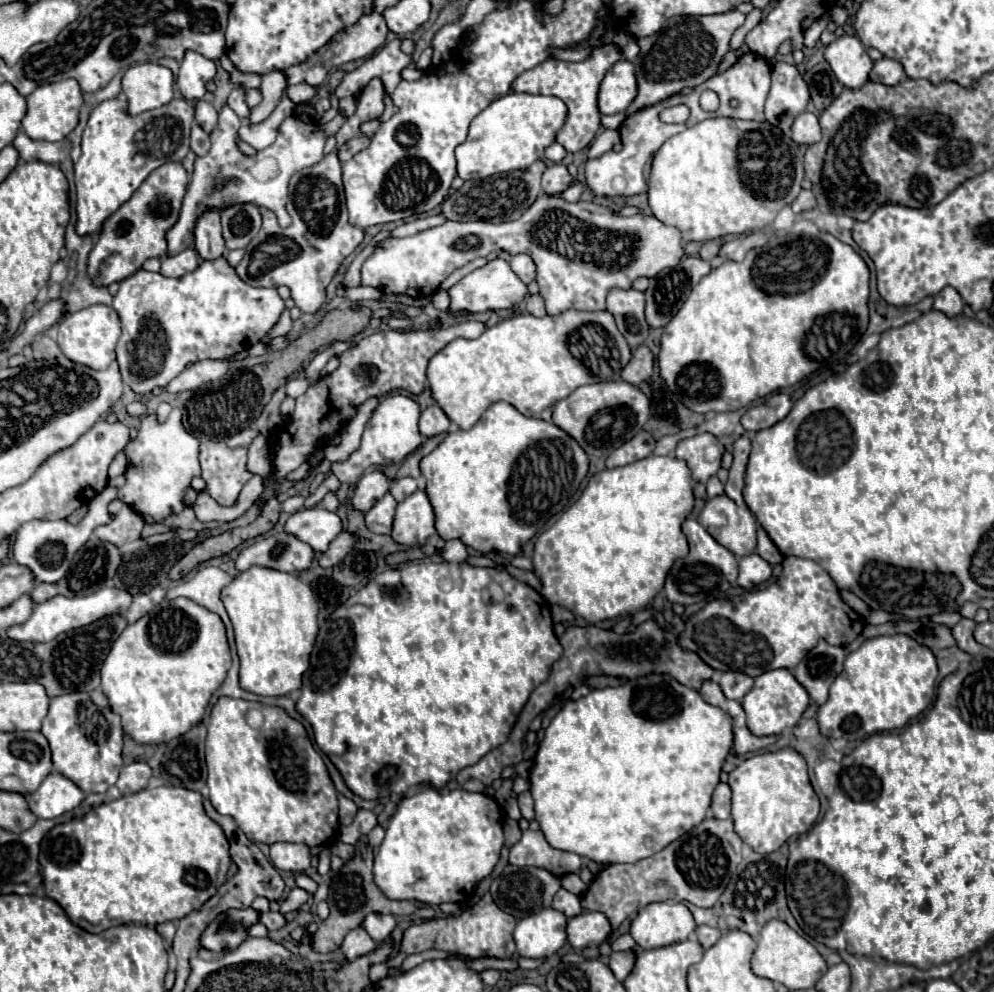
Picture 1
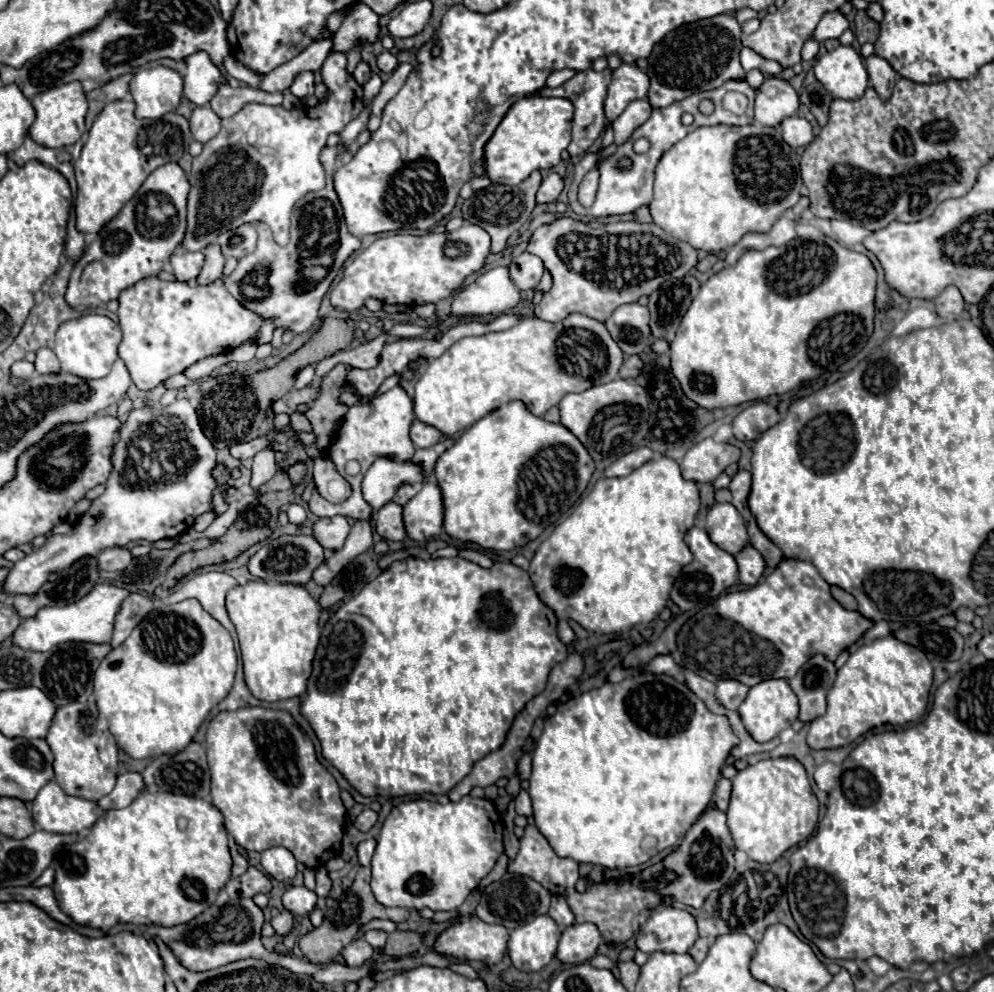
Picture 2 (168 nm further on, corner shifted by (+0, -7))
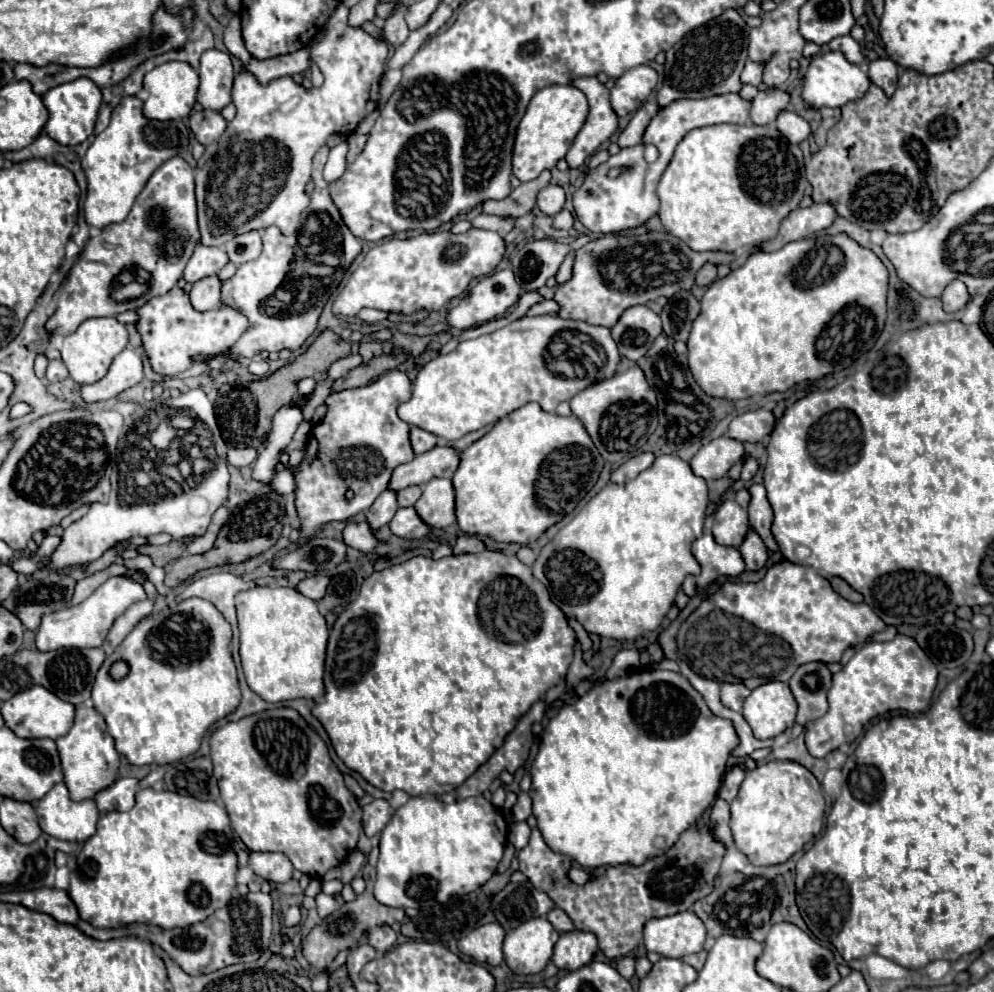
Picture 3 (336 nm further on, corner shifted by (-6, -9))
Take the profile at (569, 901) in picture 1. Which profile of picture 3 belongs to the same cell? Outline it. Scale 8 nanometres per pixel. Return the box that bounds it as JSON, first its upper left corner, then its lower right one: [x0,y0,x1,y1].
[547,908,575,934]

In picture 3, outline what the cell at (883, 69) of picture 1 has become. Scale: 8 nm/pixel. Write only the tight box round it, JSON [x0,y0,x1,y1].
[867,58,899,96]

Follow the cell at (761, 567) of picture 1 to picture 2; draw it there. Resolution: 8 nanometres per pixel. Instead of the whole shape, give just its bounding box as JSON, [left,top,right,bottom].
[735,544,765,586]

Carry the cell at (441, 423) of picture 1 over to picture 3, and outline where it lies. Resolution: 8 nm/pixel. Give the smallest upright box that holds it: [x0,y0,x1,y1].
[409,426,439,454]

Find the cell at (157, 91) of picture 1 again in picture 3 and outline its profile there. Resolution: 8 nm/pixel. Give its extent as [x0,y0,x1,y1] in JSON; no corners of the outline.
[143,62,199,120]

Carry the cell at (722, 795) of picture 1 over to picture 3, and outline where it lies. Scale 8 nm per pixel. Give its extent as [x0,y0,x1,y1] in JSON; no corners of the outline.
[719,766,745,802]

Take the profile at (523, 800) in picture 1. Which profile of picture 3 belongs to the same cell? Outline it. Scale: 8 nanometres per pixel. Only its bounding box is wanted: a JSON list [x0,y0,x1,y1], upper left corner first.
[509,792,531,822]

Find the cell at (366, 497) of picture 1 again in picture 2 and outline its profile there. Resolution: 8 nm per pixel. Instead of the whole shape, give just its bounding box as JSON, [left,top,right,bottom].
[363,458,421,510]

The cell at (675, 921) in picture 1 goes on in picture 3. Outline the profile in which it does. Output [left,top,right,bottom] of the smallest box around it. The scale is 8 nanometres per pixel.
[643,912,705,958]

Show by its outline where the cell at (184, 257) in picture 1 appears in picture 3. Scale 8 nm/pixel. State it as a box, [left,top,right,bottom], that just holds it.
[183,244,229,284]

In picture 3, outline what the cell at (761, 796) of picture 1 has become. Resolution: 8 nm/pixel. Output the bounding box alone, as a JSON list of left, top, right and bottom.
[731,760,825,866]

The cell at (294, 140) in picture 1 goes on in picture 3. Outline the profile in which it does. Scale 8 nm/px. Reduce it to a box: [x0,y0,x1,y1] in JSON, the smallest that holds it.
[195,2,389,246]

